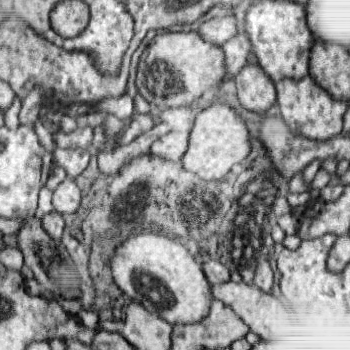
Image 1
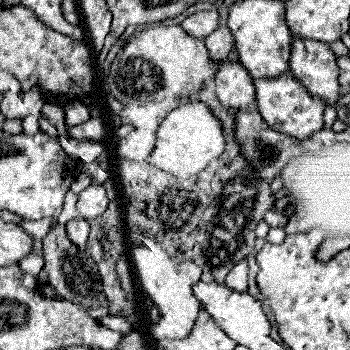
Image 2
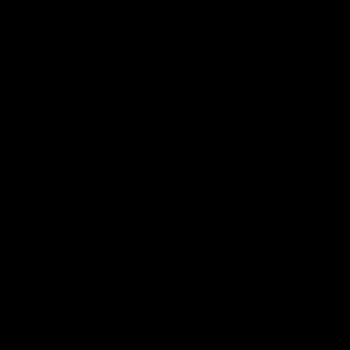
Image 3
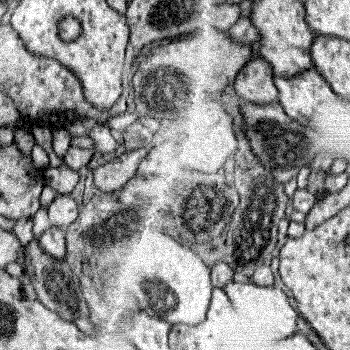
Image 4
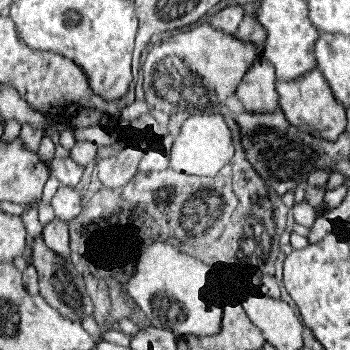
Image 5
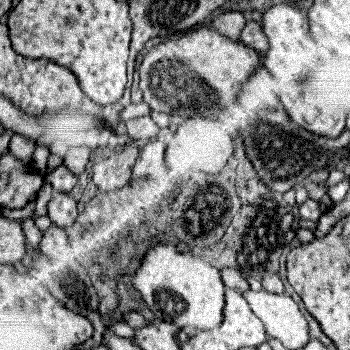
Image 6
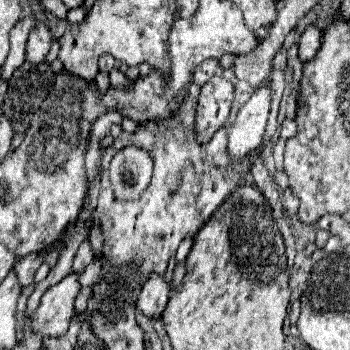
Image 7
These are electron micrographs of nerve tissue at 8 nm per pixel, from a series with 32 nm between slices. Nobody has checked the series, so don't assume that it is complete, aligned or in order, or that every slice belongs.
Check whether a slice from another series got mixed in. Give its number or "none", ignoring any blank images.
7

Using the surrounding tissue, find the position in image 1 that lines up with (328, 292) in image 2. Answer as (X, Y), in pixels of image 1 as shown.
(345, 297)

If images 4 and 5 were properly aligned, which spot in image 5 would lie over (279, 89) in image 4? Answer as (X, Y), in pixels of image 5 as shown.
(280, 95)

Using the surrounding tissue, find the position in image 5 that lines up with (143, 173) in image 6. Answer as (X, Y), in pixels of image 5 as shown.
(146, 171)

